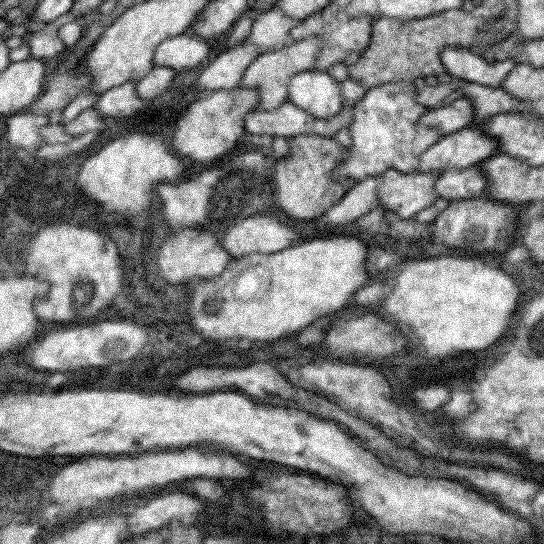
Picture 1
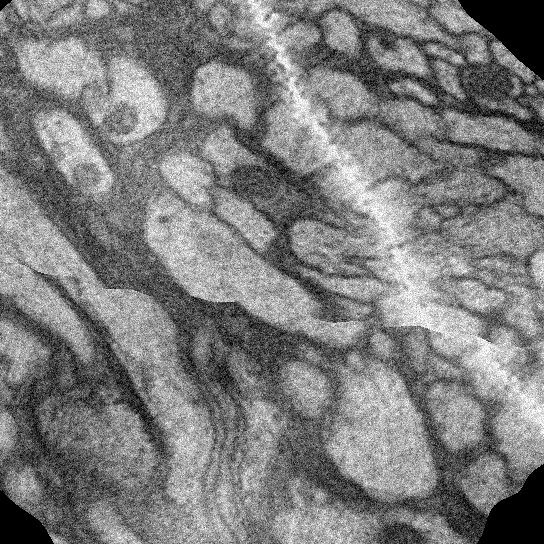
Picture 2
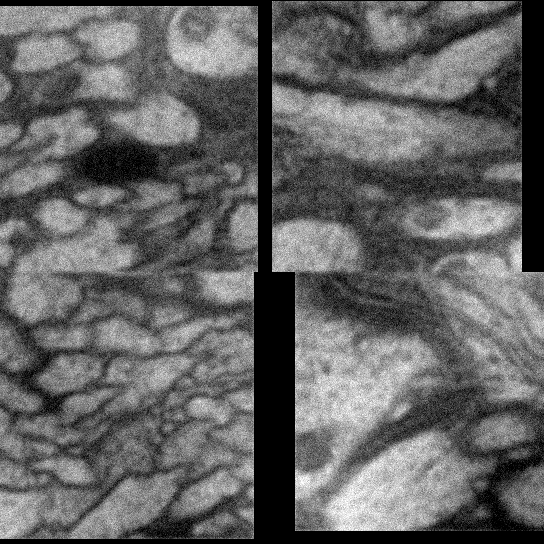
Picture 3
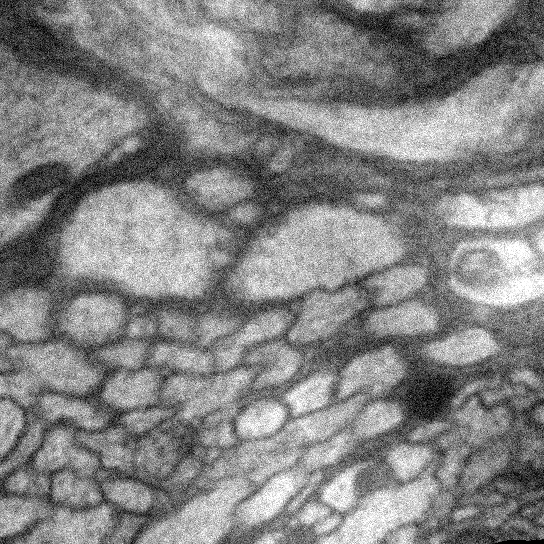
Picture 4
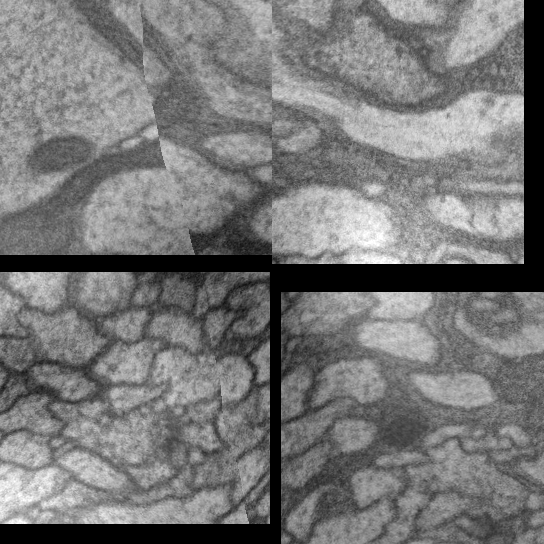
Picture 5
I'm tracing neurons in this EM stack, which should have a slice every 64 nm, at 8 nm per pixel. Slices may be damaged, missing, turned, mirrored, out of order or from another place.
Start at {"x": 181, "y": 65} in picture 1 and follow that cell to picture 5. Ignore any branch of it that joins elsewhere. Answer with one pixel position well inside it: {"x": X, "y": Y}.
{"x": 370, "y": 484}

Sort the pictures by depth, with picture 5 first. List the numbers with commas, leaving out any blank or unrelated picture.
5, 4, 3, 2, 1

